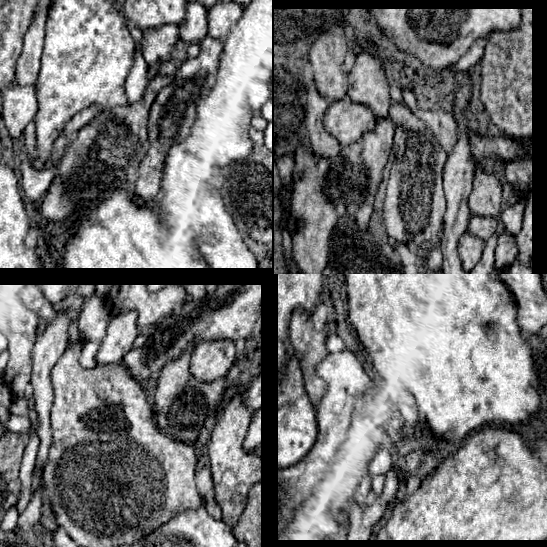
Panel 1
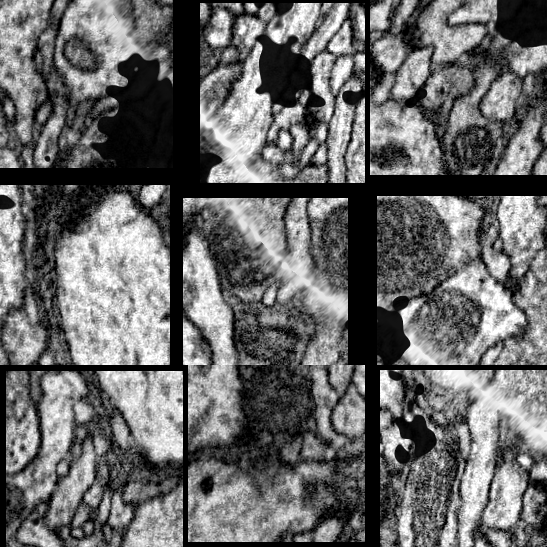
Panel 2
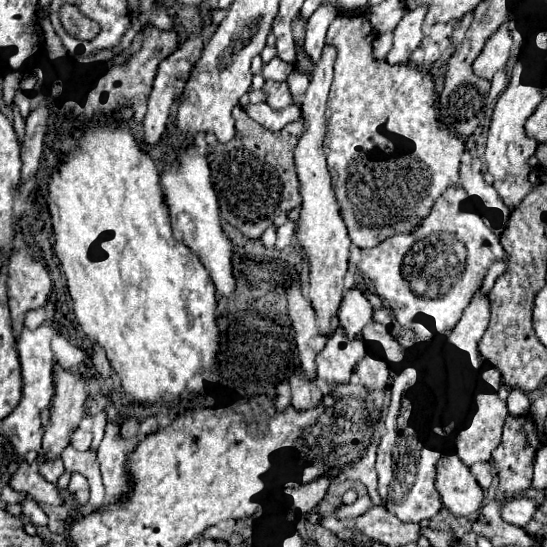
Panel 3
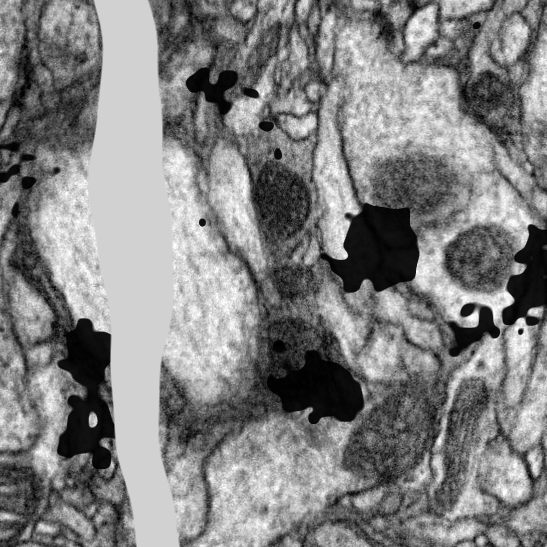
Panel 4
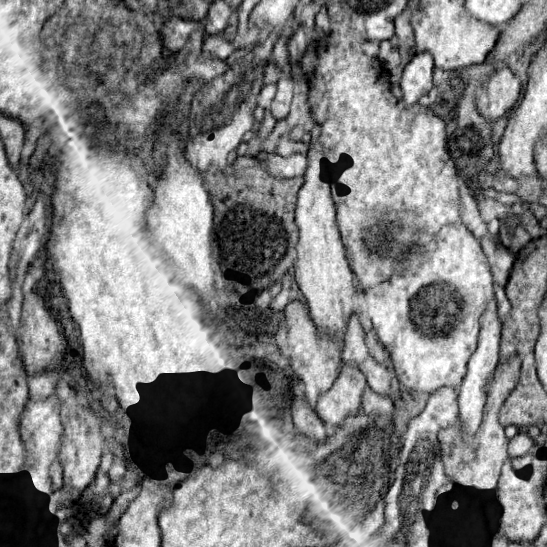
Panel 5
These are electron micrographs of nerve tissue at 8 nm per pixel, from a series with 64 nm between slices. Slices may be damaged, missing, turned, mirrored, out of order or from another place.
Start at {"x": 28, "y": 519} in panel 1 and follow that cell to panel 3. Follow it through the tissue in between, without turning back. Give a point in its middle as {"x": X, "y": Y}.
{"x": 285, "y": 235}

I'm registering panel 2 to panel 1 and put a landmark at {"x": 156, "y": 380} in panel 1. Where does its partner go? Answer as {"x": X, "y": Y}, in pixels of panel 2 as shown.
{"x": 445, "y": 120}

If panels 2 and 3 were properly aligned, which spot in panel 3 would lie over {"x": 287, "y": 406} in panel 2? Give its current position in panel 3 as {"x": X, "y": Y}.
{"x": 275, "y": 358}

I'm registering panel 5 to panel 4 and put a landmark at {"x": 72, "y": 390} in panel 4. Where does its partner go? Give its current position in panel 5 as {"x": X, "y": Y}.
{"x": 73, "y": 422}

